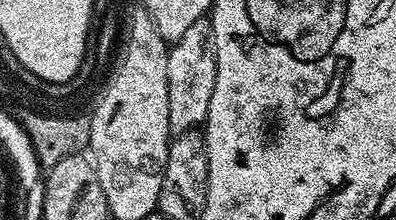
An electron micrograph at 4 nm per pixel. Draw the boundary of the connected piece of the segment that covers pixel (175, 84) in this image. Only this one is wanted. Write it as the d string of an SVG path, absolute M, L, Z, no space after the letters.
M207 19L194 22L186 34L168 49L166 58L166 110L169 111L169 133L179 134L199 129L208 119L210 94L214 94L216 58L210 54L212 26Z

